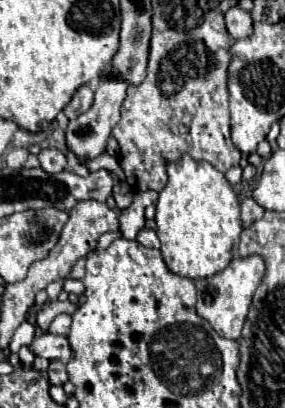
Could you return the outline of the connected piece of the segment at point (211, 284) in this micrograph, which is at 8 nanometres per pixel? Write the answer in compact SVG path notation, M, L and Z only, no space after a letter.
M251 255L251 257L235 257L227 269L219 271L213 277L207 279L197 279L197 315L203 317L205 321L209 321L209 325L225 339L239 339L241 337L241 329L243 323L247 319L247 311L251 305L251 297L257 289L257 285L261 283L265 273L265 263L259 255Z

